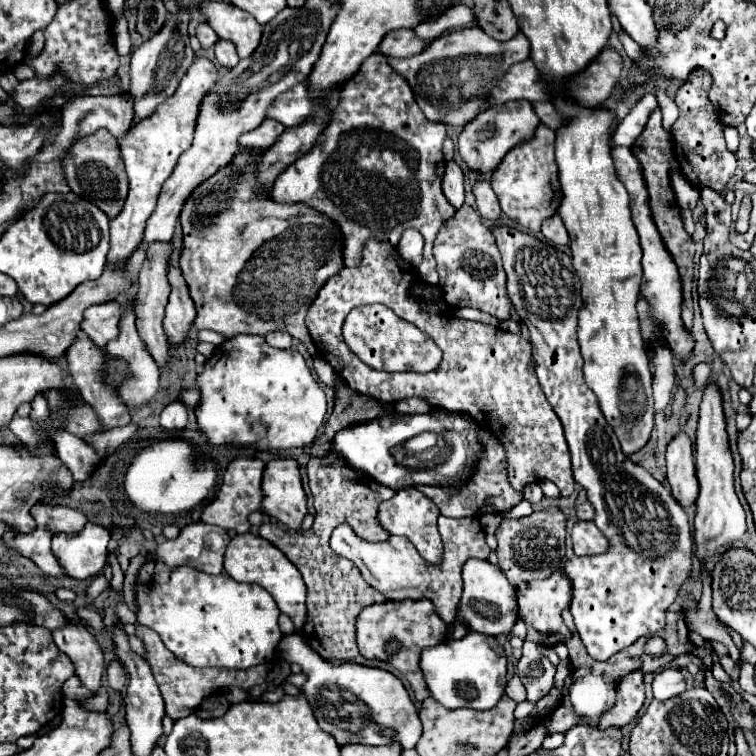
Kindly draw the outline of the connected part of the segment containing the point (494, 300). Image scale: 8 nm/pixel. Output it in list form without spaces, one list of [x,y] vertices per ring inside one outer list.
[[[463,205],[451,219],[443,223],[441,231],[437,233],[433,253],[437,259],[439,287],[443,287],[443,299],[447,305],[455,309],[475,307],[499,319],[511,319],[511,301],[507,299],[507,277],[499,249],[495,245],[495,237],[481,223],[481,217],[473,207]]]

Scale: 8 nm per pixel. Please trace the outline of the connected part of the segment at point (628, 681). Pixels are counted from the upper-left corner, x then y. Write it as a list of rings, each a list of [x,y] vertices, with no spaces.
[[[631,671],[619,679],[615,685],[617,699],[615,705],[605,711],[599,719],[599,729],[607,727],[625,727],[631,723],[637,715],[637,711],[643,707],[645,701],[645,685],[643,685],[643,673],[641,671]]]

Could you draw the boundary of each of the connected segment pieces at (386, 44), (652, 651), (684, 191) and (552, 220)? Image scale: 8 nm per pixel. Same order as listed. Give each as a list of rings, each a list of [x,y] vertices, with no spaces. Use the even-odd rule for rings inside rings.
[[[395,29],[389,31],[381,41],[379,53],[387,57],[409,57],[423,51],[427,43],[431,43],[431,39],[419,39],[413,29]]]
[[[649,637],[647,639],[647,645],[645,645],[645,653],[649,655],[659,655],[661,651],[665,651],[665,641],[661,637]]]
[[[675,175],[675,179],[671,179],[671,185],[677,195],[679,207],[681,209],[695,209],[697,201],[699,201],[699,189],[685,175]]]
[[[555,213],[551,217],[547,217],[543,221],[543,227],[541,227],[541,233],[547,241],[551,243],[557,243],[557,245],[569,245],[569,235],[567,235],[567,229],[561,221],[561,217]]]

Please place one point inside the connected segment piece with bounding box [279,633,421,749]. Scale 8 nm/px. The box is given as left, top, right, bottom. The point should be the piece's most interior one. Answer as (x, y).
(357, 704)

